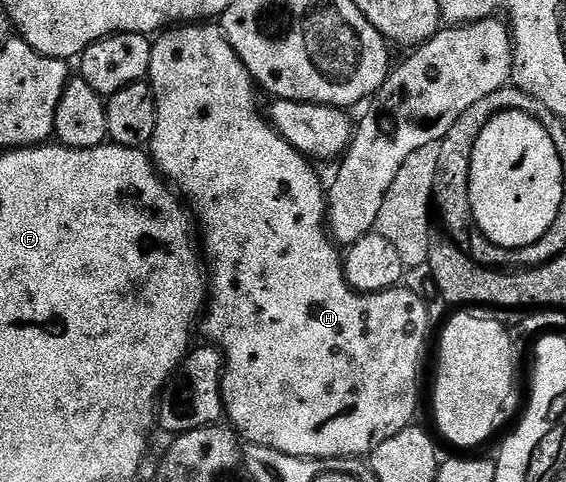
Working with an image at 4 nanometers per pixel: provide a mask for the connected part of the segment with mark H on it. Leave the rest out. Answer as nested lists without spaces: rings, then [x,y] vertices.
[[[209,21],[177,25],[172,29],[162,30],[152,40],[152,44],[147,82],[153,88],[157,124],[147,151],[153,160],[153,166],[191,208],[196,222],[205,223],[203,259],[207,264],[207,310],[203,315],[203,327],[205,323],[205,335],[209,338],[206,340],[225,356],[225,373],[221,376],[224,418],[230,419],[228,422],[232,430],[246,444],[275,449],[284,455],[294,455],[300,459],[352,459],[368,456],[379,445],[383,445],[383,441],[395,437],[395,433],[414,422],[413,414],[417,411],[417,378],[421,375],[421,362],[425,359],[425,346],[429,343],[428,305],[415,292],[408,291],[405,285],[364,295],[347,282],[342,252],[337,252],[340,251],[338,244],[333,242],[327,226],[326,184],[321,184],[320,177],[313,172],[314,164],[273,128],[262,108],[261,111],[257,108],[258,88],[220,26]]]

